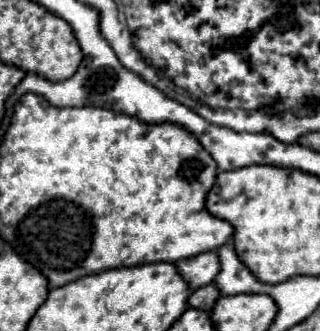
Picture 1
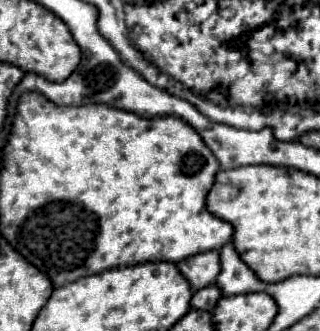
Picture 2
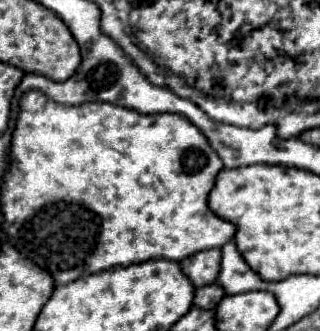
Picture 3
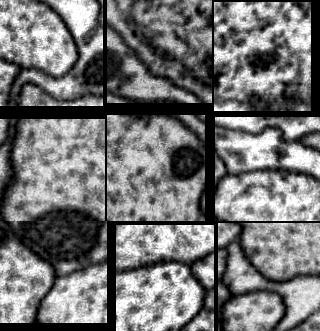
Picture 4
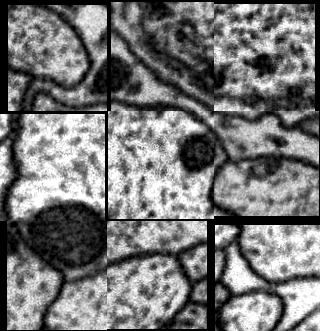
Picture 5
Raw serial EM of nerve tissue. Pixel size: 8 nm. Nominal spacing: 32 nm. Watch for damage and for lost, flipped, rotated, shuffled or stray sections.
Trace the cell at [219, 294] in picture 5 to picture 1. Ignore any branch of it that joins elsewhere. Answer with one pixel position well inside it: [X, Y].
[203, 298]

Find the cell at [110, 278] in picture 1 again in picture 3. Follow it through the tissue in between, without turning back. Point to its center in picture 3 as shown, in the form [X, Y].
[104, 320]

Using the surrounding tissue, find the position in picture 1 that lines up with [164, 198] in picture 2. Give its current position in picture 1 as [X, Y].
[164, 199]

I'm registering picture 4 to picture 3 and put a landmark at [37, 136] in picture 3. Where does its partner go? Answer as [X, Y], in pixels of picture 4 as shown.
[35, 144]

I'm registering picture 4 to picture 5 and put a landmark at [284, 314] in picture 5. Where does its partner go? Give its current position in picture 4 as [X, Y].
[287, 312]

